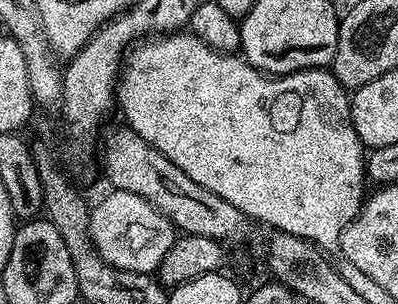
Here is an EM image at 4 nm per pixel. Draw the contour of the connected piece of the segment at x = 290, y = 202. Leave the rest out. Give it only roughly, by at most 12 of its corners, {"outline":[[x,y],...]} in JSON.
{"outline":[[190,31],[128,52],[126,128],[327,251],[365,146],[330,68]]}

